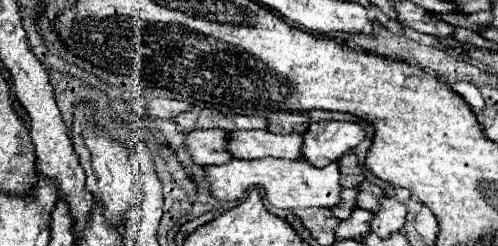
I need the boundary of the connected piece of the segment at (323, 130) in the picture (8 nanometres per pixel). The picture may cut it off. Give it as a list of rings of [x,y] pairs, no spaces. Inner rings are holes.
[[[317,121],[303,135],[303,157],[315,167],[325,167],[355,149],[367,131],[351,121]]]

